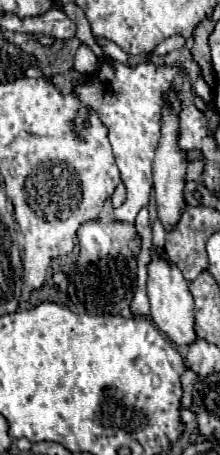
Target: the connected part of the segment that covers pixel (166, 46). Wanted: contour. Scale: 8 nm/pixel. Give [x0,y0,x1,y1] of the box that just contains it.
[150,35,185,59]

